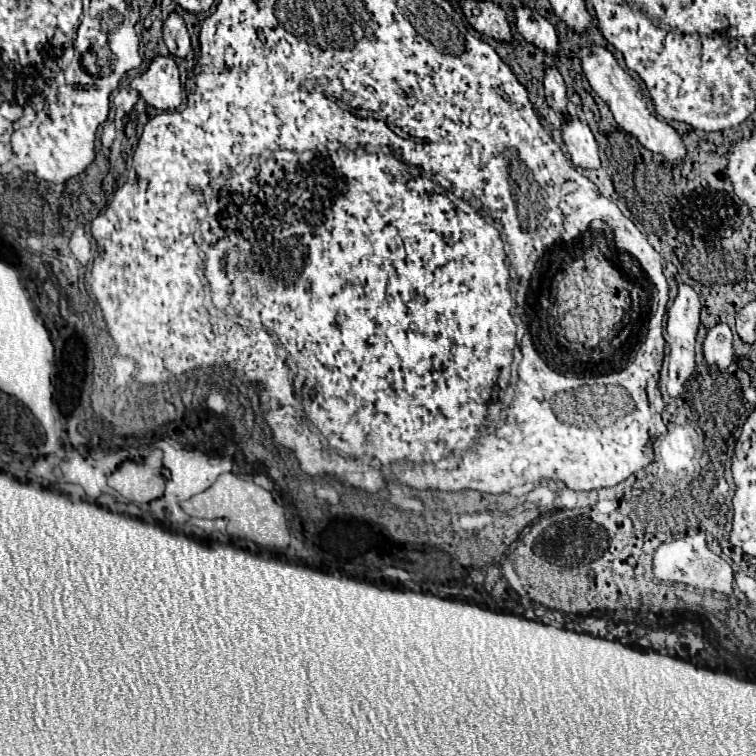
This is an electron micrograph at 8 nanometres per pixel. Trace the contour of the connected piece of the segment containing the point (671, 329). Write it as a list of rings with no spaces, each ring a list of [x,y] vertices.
[[[682,285],[678,289],[678,297],[674,299],[672,307],[668,309],[668,335],[674,339],[674,343],[670,343],[670,355],[668,355],[670,357],[668,395],[672,399],[676,399],[682,393],[684,383],[694,373],[694,337],[696,337],[698,325],[700,325],[700,299],[690,285]]]

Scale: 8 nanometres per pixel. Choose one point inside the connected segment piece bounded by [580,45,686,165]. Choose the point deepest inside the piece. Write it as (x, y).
(623, 95)

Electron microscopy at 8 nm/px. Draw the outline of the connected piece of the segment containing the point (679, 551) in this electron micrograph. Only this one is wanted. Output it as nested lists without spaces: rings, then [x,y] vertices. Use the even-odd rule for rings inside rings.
[[[702,533],[660,545],[652,559],[652,573],[658,581],[684,583],[684,585],[692,585],[696,589],[710,589],[710,591],[718,591],[724,595],[732,595],[734,571],[728,561],[724,561],[722,557],[718,557],[716,553],[712,553],[708,549],[706,537]]]

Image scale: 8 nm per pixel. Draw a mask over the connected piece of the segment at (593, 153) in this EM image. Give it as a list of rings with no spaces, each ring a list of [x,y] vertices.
[[[570,119],[562,127],[562,139],[564,139],[570,159],[576,167],[582,167],[582,169],[598,169],[600,167],[598,143],[588,125],[584,125],[582,121]]]

